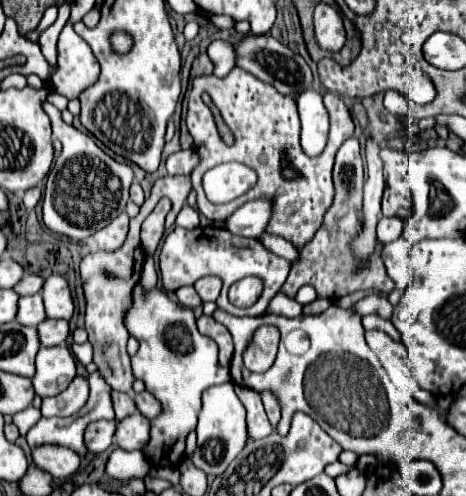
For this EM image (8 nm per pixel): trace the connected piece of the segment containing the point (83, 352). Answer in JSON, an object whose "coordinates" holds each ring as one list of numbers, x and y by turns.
{"coordinates":[[86,342,86,344,72,344,72,352,78,358,78,362,82,362,84,366,88,366,92,362,92,358,94,358,94,348,92,348,90,342]]}

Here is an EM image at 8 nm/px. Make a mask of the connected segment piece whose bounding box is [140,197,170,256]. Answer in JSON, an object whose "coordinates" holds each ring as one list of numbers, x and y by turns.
{"coordinates":[[163,197,156,204,156,208,150,212,150,216,142,222,142,250,146,256,154,256,162,236,164,236,164,218,170,212,170,200]]}

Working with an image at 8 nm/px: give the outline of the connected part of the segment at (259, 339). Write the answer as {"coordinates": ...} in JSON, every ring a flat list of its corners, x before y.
{"coordinates":[[272,325,261,326,243,354,244,366,253,373,264,373,275,361,280,341,279,330]]}

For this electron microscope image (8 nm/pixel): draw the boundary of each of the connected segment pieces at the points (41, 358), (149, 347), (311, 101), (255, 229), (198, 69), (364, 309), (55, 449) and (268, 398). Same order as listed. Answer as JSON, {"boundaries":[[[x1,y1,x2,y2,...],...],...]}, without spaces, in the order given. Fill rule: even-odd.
{"boundaries":[[[66,344,42,348,36,356,34,390,40,398,56,396,76,378,76,360]],[[140,282,136,284,124,324,130,336,140,342,138,360,132,362,134,376,140,378,146,384,146,390,162,402,160,416,150,422,152,438,144,452,154,466,178,464,184,456,186,436,196,428,202,408,202,392,212,384,230,382,230,372,218,362,218,344,210,336,198,332,194,310,178,306,158,286,144,290]],[[306,90,302,96,296,96,296,104,300,108,302,149,308,156,317,156,324,150,330,132,330,118,322,96]],[[260,196,256,200,246,202,240,206,234,216,226,220,226,226,230,232,236,236,246,236,246,238,260,238,272,218,272,200,266,196]],[[204,52,194,60,190,76,194,78,194,76,202,76,202,74,212,74,212,64,210,64,210,60,208,60,208,56]],[[368,296,360,302,356,302,352,306,352,310,358,314,358,316,366,316,366,314,378,314,382,316,384,320,390,320,392,318,392,304,386,300,386,298,380,298,380,296]],[[42,446,32,450,34,464,40,464,42,470,50,472,58,480,72,478,80,468,80,458,76,452,70,452,62,446]],[[264,392,262,394,262,402,264,402,264,408,266,408,266,414,268,414,270,424,276,430,278,428,278,422,280,422,280,406,278,406,278,400,274,398,272,392]]]}

